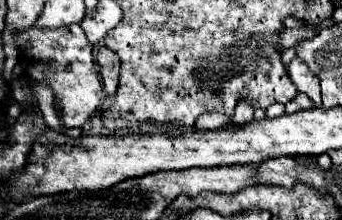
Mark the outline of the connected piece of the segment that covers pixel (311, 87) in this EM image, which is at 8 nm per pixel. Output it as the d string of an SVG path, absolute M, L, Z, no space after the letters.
M293 59L287 67L291 81L295 83L297 91L309 95L315 103L315 107L321 107L321 89L319 89L319 79L317 75L313 75L313 71L309 71L309 65L301 63L301 59Z

